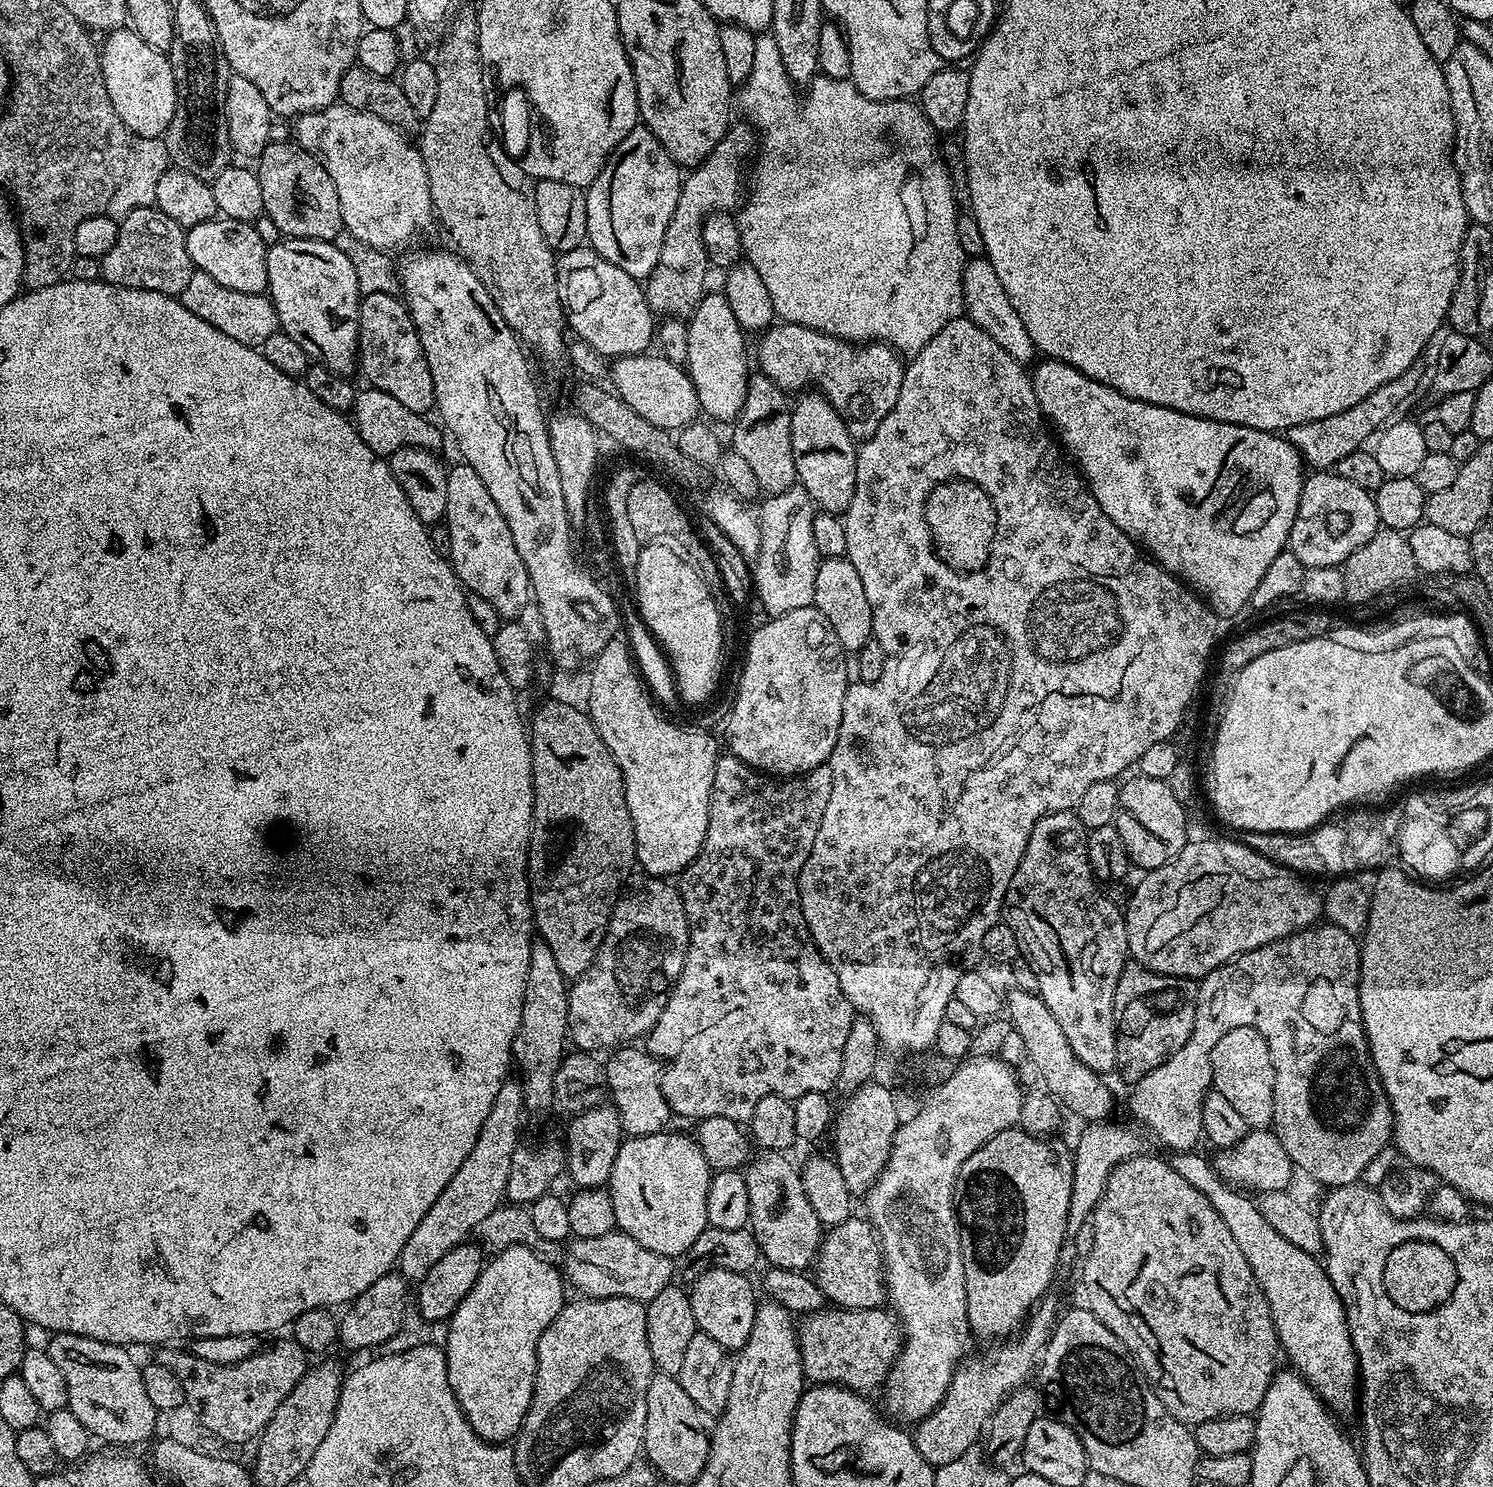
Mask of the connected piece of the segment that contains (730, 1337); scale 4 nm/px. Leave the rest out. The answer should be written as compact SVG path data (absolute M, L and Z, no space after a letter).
M711 1268L691 1281L692 1288L690 1287L688 1297L694 1310L697 1329L714 1338L726 1350L740 1349L750 1338L750 1330L754 1330L758 1297L748 1279L743 1272Z

